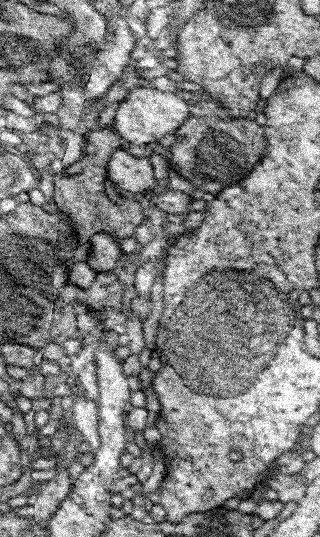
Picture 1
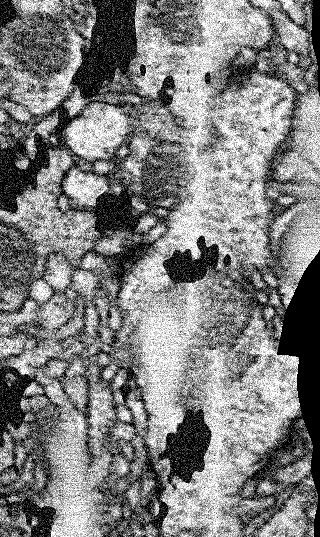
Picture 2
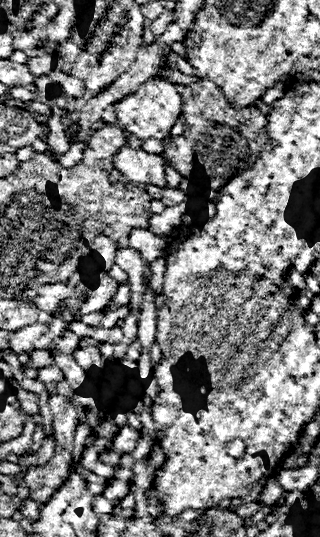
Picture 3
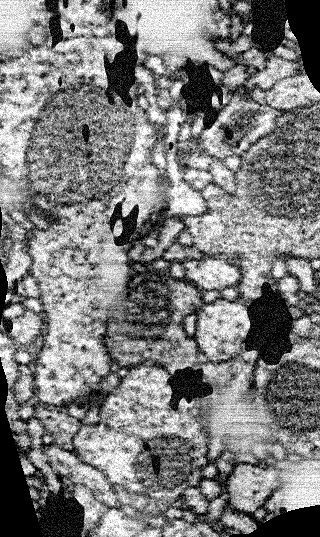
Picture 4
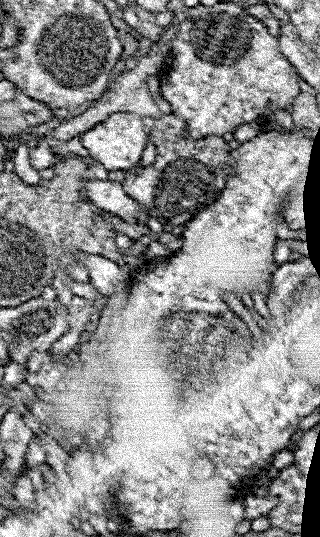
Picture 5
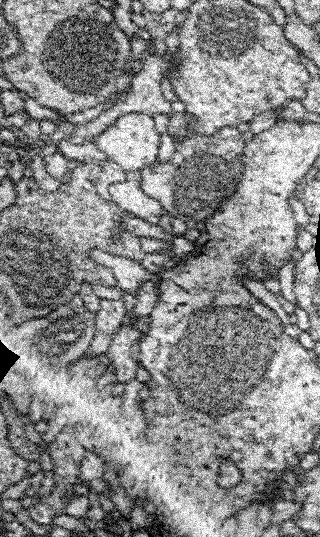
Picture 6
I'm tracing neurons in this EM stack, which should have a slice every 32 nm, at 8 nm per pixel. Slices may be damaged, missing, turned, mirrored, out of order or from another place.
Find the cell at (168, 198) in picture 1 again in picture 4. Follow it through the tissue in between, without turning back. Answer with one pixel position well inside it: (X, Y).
(175, 252)

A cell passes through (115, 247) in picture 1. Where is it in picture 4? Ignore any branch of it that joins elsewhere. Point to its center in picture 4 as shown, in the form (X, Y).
(224, 178)

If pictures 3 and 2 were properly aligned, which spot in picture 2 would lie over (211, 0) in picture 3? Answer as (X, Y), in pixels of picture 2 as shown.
(151, 18)

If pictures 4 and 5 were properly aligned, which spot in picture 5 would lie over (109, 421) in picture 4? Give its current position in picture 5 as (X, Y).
(258, 96)

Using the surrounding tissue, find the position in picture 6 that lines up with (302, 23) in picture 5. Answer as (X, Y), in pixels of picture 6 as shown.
(307, 8)

